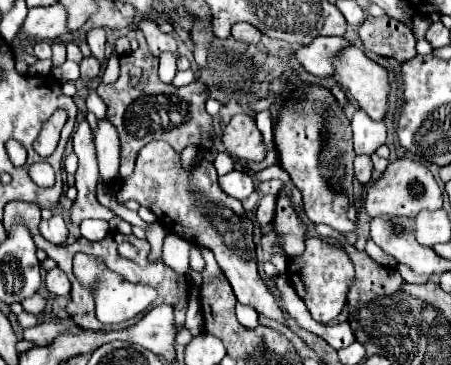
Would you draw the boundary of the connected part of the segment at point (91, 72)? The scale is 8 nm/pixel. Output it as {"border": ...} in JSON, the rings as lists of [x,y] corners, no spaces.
{"border":[[[95,57],[83,59],[83,63],[81,63],[81,79],[95,79],[99,73],[101,73],[101,67],[99,67],[99,61]]]}

